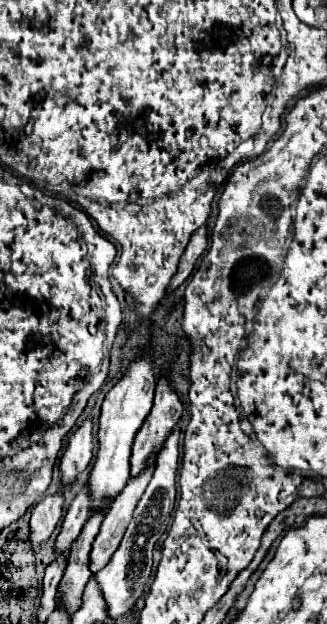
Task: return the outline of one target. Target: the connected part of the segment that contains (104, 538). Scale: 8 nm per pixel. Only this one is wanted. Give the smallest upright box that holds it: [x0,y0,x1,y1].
[90,469,154,573]

